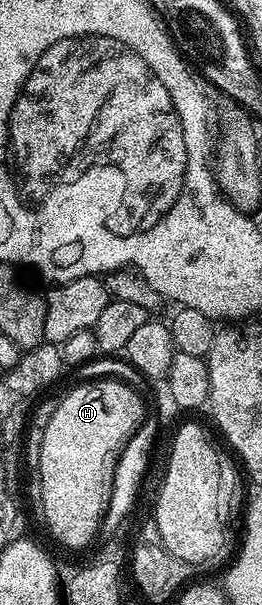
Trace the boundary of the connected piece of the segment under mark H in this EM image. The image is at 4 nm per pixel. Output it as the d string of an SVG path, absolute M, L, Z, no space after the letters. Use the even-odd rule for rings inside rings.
M103 379L101 381L82 381L67 393L63 399L59 398L56 402L56 413L52 413L52 421L44 429L44 441L40 445L40 457L36 474L38 474L38 483L42 486L42 515L46 518L46 527L63 543L66 547L86 547L94 539L94 534L99 534L102 526L102 519L105 517L109 505L109 498L112 497L113 475L116 473L117 462L120 461L122 452L128 441L131 441L136 432L141 429L143 420L146 419L148 411L142 408L144 402L143 396L137 395L132 389L128 389L123 383L115 383L113 379Z

